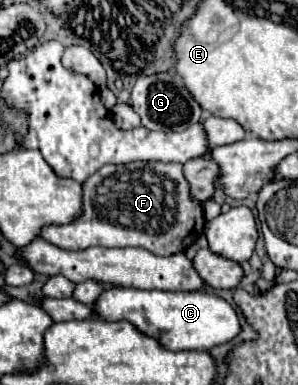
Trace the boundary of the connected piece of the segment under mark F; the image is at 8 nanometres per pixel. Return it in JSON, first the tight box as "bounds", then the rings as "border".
{"bounds":[41,161,205,255],"border":[[[133,161],[129,165],[103,165],[83,183],[83,215],[69,225],[43,227],[41,237],[61,249],[89,247],[143,247],[155,255],[173,255],[195,243],[205,217],[199,201],[189,197],[181,163]]]}

